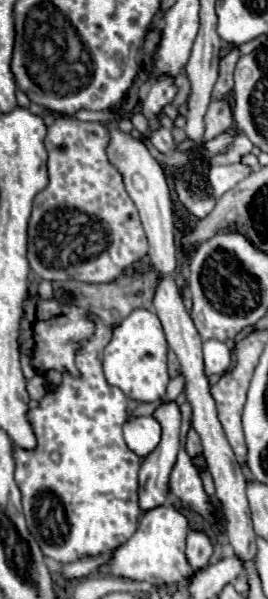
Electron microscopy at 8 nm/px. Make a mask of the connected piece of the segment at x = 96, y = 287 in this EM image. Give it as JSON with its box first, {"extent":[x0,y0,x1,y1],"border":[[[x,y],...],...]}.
{"extent":[54,262,160,324],"border":[[[134,262],[132,266],[128,266],[124,270],[122,278],[116,278],[112,282],[106,282],[106,284],[86,284],[86,282],[78,282],[78,280],[54,282],[54,298],[58,302],[64,302],[66,306],[80,306],[80,308],[100,316],[104,322],[112,324],[112,316],[110,316],[112,308],[118,310],[122,318],[126,318],[136,308],[150,310],[158,284],[160,284],[160,274],[156,274],[156,270],[152,270],[152,264]]]}

